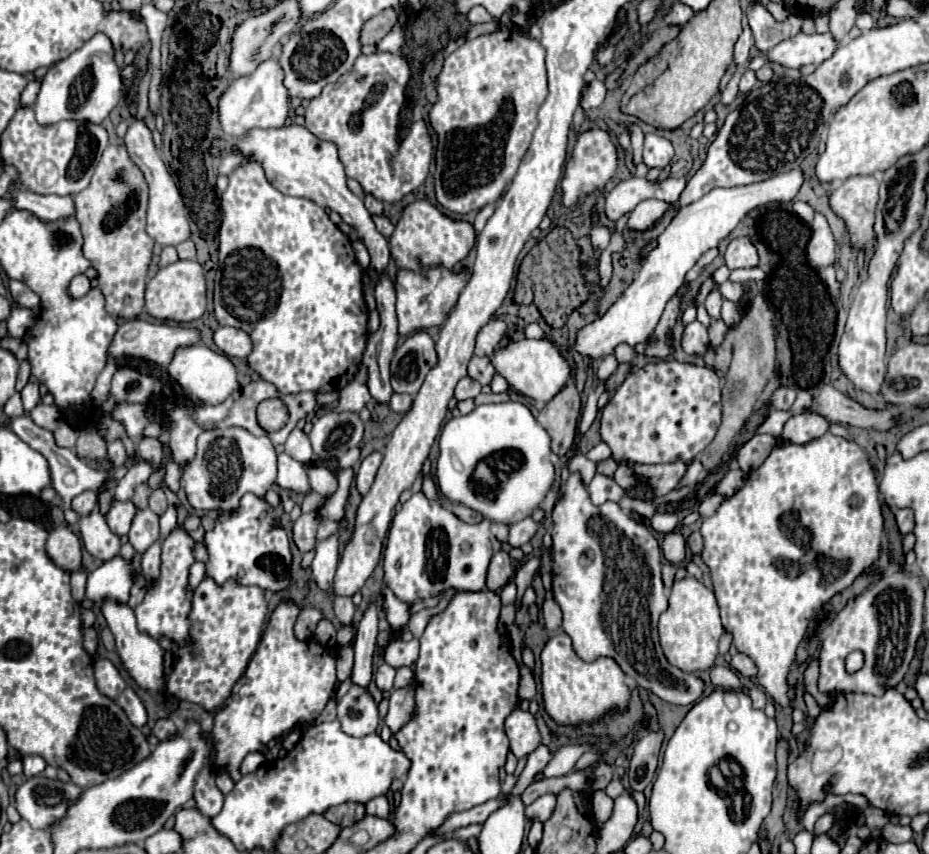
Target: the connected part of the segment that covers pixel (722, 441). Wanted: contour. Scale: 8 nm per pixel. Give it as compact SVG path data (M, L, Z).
M758 295L750 303L742 323L738 327L730 329L734 355L732 355L730 369L726 373L726 391L722 391L722 423L718 427L714 441L698 455L698 459L706 471L716 469L718 463L722 461L722 457L730 451L734 437L744 427L758 397L762 395L766 383L772 379L772 375L776 371L776 349L774 349L774 325L772 325L772 321L774 321L774 313L768 307L766 297Z

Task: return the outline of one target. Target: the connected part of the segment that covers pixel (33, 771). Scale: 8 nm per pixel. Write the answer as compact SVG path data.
M28 755L28 757L24 757L24 775L26 777L34 777L34 775L42 773L44 767L46 767L46 761L40 755Z

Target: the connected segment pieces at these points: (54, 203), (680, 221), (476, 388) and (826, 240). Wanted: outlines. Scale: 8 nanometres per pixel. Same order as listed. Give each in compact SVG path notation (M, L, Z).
M10 189L8 199L14 199L14 209L26 209L44 221L56 221L60 217L74 215L72 197L58 195L38 195L30 191L14 191Z
M796 169L790 173L782 173L778 177L772 177L770 181L756 183L756 185L714 189L706 193L704 197L700 197L698 201L694 201L692 205L680 209L676 217L672 219L672 223L666 227L666 231L658 237L656 247L644 259L630 287L620 295L620 299L606 311L602 319L596 319L594 323L586 325L578 333L576 351L596 359L596 357L614 353L614 347L620 343L628 343L632 347L638 343L644 343L656 329L660 315L664 311L664 305L682 287L684 275L694 267L700 255L704 255L712 247L718 247L718 243L730 235L730 231L746 217L750 209L766 205L766 203L774 203L774 201L784 203L784 201L794 199L802 181L804 181L802 171Z
M464 377L458 381L456 385L456 391L454 391L454 397L458 401L464 401L464 399L470 399L470 397L476 397L480 393L480 383L470 379L470 377Z
M816 211L812 221L812 239L808 243L808 259L814 265L832 265L834 263L834 235L830 231L830 225L822 213Z

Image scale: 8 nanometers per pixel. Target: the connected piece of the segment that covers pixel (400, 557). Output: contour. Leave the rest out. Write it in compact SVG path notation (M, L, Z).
M414 493L400 511L396 511L386 547L382 553L384 577L382 583L400 601L412 605L420 599L438 597L448 589L454 591L484 591L486 571L492 559L490 521L468 525L452 511L434 507L424 493Z

